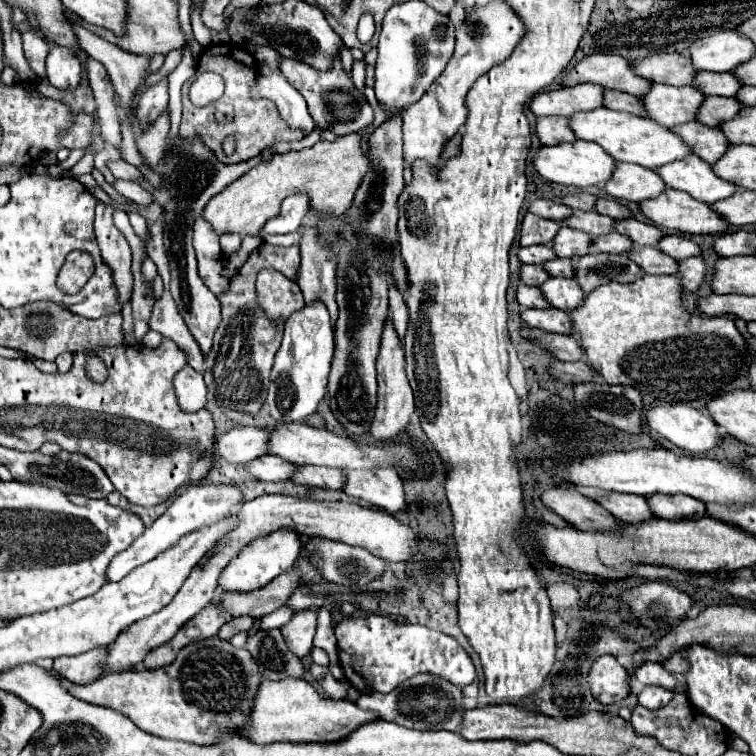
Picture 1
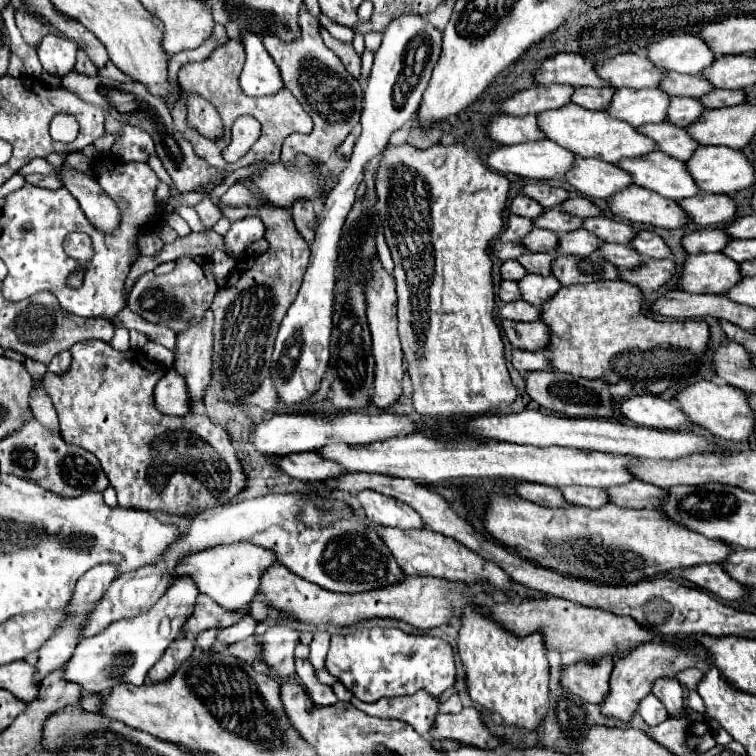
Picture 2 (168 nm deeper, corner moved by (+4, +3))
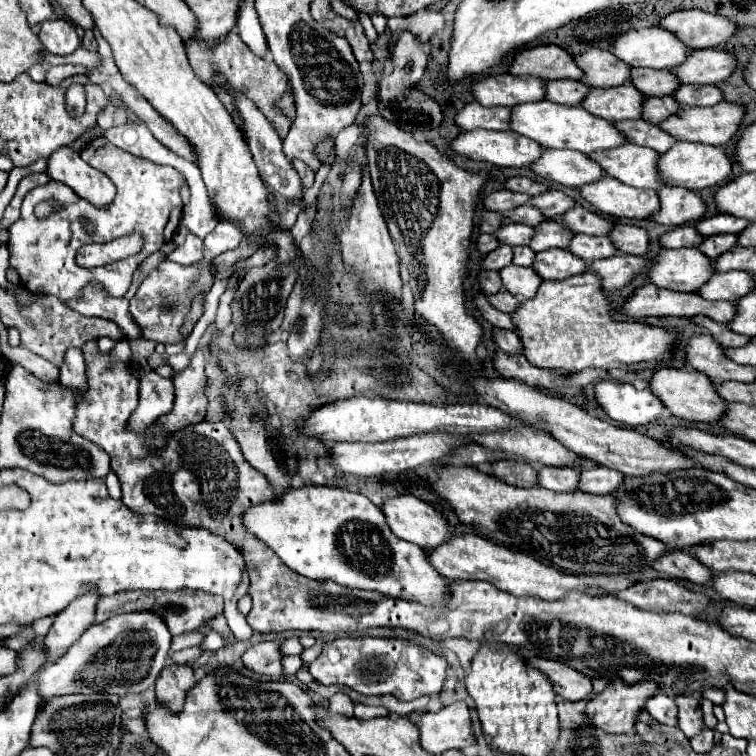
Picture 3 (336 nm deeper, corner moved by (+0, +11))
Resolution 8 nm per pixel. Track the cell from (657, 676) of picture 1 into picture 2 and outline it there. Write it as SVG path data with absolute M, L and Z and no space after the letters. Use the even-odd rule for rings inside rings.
M657 678L651 692L665 704L669 716L675 716L683 710L683 686L677 678Z

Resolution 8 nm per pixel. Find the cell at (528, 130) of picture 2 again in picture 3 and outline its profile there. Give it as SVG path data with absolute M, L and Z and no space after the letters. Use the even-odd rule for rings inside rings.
M477 102L465 104L455 116L455 124L463 130L509 130L509 110L503 106L491 106L485 108Z

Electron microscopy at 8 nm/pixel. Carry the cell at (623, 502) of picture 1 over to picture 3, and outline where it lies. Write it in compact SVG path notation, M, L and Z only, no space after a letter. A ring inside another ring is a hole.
M537 468L537 484L553 492L573 492L577 490L577 476L573 468Z

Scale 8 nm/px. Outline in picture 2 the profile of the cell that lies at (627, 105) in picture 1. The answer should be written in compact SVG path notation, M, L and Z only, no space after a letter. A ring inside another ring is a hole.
M577 88L571 102L589 110L607 110L613 92L613 88Z

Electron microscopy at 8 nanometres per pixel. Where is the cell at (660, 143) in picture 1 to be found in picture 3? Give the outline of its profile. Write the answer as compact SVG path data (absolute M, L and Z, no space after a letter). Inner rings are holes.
M537 100L537 102L513 106L509 130L535 140L543 148L569 148L569 150L577 150L583 154L615 148L617 144L627 142L625 138L621 138L621 132L617 132L617 128L613 128L613 122L597 120L597 116L585 112L581 106L561 106L561 104L553 104L549 100Z

